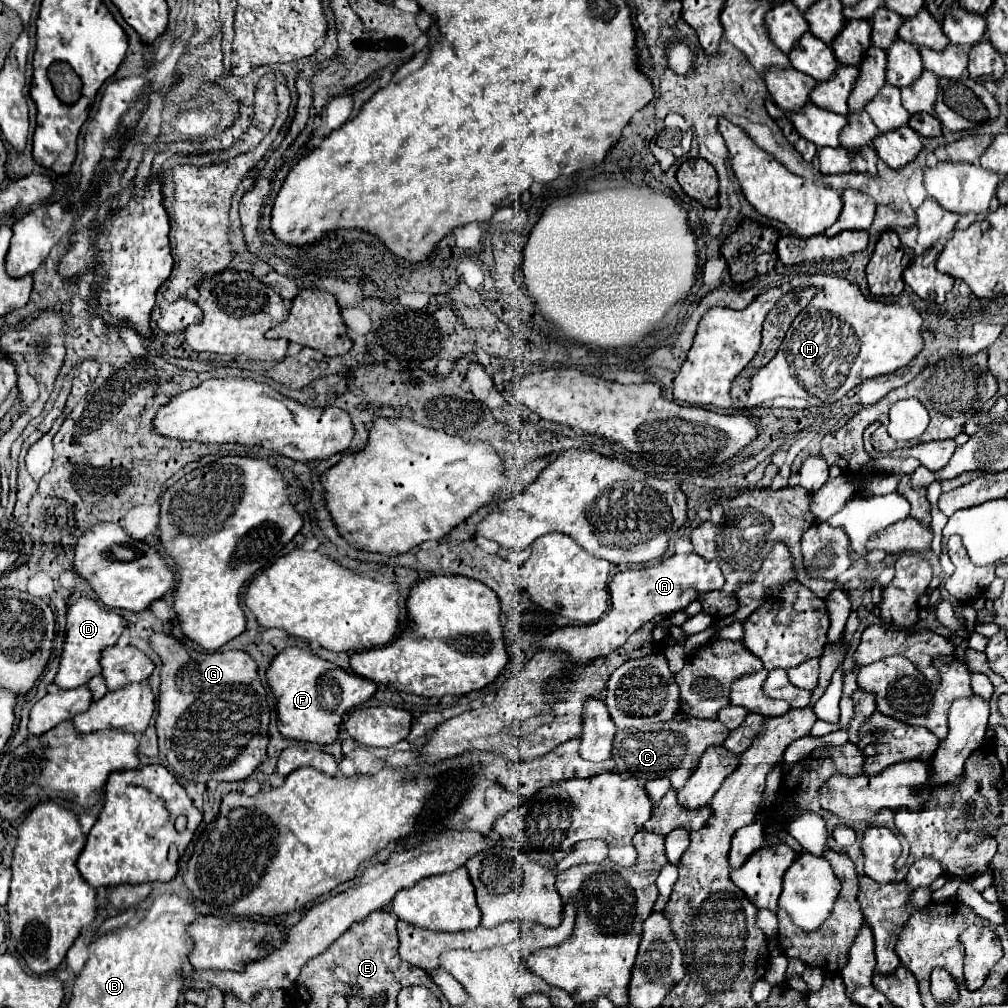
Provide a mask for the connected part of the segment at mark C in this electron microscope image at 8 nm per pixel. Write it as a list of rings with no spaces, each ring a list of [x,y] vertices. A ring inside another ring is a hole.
[[[680,711],[664,729],[658,731],[618,731],[614,737],[612,759],[622,777],[636,777],[640,783],[666,777],[672,781],[674,789],[682,789],[688,777],[694,773],[692,769],[696,769],[700,755],[712,745],[722,745],[728,733],[730,731],[720,721],[702,721],[688,715],[684,717]]]

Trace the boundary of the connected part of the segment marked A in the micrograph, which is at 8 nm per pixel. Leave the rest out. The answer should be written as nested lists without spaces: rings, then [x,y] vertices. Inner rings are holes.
[[[696,553],[690,555],[672,555],[660,563],[646,567],[632,567],[614,575],[610,581],[610,603],[612,609],[592,625],[570,625],[556,629],[554,633],[542,639],[540,649],[562,649],[572,661],[588,663],[600,655],[610,655],[618,647],[622,647],[628,637],[638,631],[644,623],[648,623],[654,615],[674,613],[686,609],[692,601],[696,601],[702,593],[722,589],[724,575],[716,561],[706,561]]]

